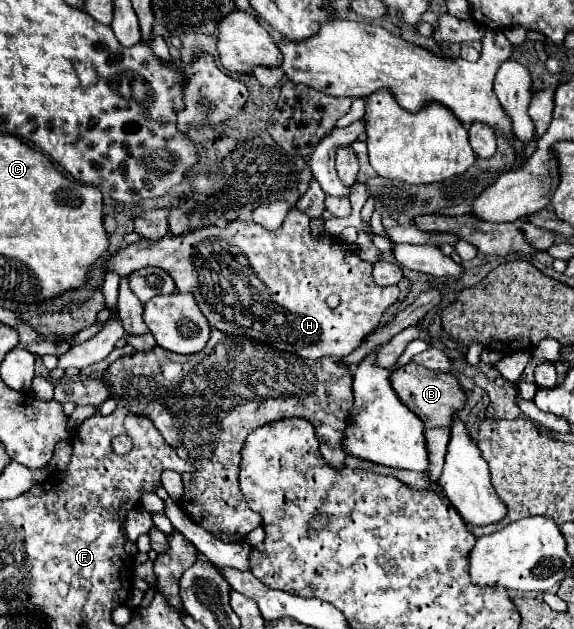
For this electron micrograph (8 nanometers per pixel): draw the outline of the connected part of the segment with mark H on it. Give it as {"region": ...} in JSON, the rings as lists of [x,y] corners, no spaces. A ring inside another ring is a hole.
{"region":[[[295,207],[289,209],[277,231],[269,231],[253,221],[235,219],[223,229],[209,225],[185,235],[167,233],[157,241],[141,239],[107,259],[107,269],[117,271],[119,275],[129,275],[147,265],[165,269],[175,279],[181,293],[193,293],[199,301],[199,309],[209,319],[211,329],[263,341],[275,349],[297,353],[303,359],[319,359],[325,355],[337,359],[347,357],[361,345],[365,335],[377,329],[383,311],[399,297],[397,285],[381,287],[373,281],[373,265],[363,261],[349,243],[343,243],[337,237],[313,237],[309,217]],[[329,293],[339,295],[341,305],[337,309],[327,307],[325,299]]]}

